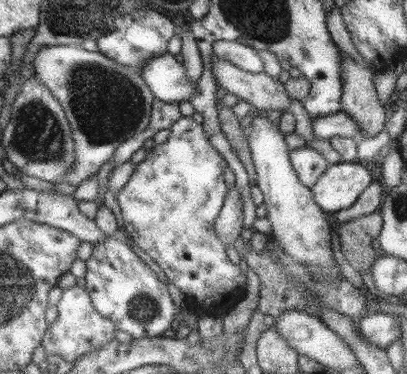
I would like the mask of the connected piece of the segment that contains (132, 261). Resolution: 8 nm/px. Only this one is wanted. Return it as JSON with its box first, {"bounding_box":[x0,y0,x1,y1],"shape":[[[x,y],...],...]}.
{"bounding_box":[83,236,175,339],"shape":[[[118,236],[106,238],[93,245],[91,256],[83,263],[86,271],[84,290],[93,308],[109,319],[116,330],[126,332],[133,339],[159,337],[170,328],[175,306],[164,282],[131,251]]]}

